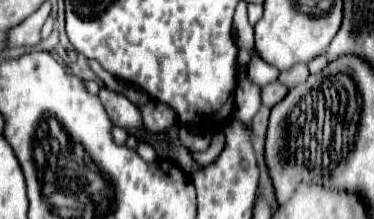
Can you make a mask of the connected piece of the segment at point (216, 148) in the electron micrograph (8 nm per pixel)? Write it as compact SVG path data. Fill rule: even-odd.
M219 132L219 134L213 136L213 140L211 140L211 144L209 144L209 148L207 148L205 152L201 152L201 154L197 152L197 154L193 154L193 156L195 156L197 162L201 162L201 166L209 166L209 164L215 162L215 158L221 154L223 146L225 146L225 134Z

